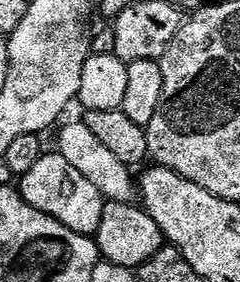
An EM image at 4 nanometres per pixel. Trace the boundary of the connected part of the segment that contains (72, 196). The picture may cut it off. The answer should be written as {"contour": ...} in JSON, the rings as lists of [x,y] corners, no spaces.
{"contour":[[[43,154],[34,163],[33,168],[25,173],[17,184],[20,194],[33,206],[33,210],[41,210],[41,214],[49,214],[61,226],[69,226],[78,236],[94,237],[101,226],[101,214],[105,203],[101,190],[93,186],[75,167],[65,162],[58,154]]]}

